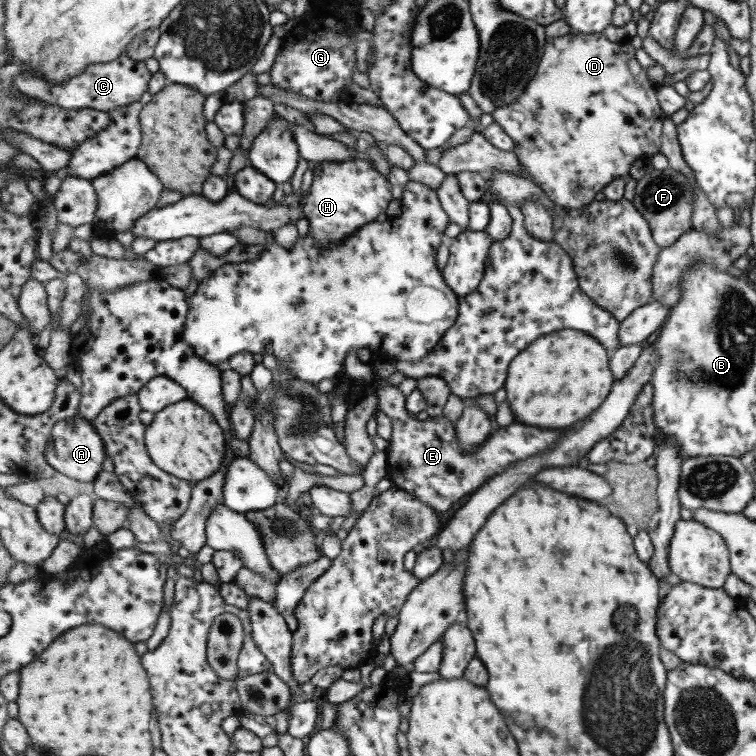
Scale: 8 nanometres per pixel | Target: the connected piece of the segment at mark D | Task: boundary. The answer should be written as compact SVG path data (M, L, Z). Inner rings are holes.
M573 32L566 36L557 38L548 38L545 54L541 59L537 69L536 77L527 85L527 88L521 93L521 96L512 102L509 106L505 105L492 112L494 122L498 122L505 132L509 133L511 138L516 142L516 148L513 150L520 158L520 161L527 167L533 181L538 182L539 187L543 188L546 195L553 202L566 209L582 209L584 206L590 205L595 201L595 194L603 192L607 186L614 181L618 181L619 177L629 177L629 170L633 166L635 160L647 161L651 156L655 156L657 152L661 152L661 134L663 134L663 122L667 118L666 112L660 103L659 94L657 94L657 86L651 82L649 84L649 76L647 70L637 62L635 51L638 47L637 42L612 42L604 32L585 34ZM581 124L589 124L595 126L597 132L581 132L579 126Z

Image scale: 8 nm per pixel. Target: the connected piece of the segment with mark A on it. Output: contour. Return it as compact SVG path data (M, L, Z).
M76 414L75 417L60 421L55 426L54 434L50 442L50 447L46 452L47 462L51 467L71 478L83 482L94 482L103 472L103 462L107 454L107 446L104 438L98 432L98 428L89 419Z

